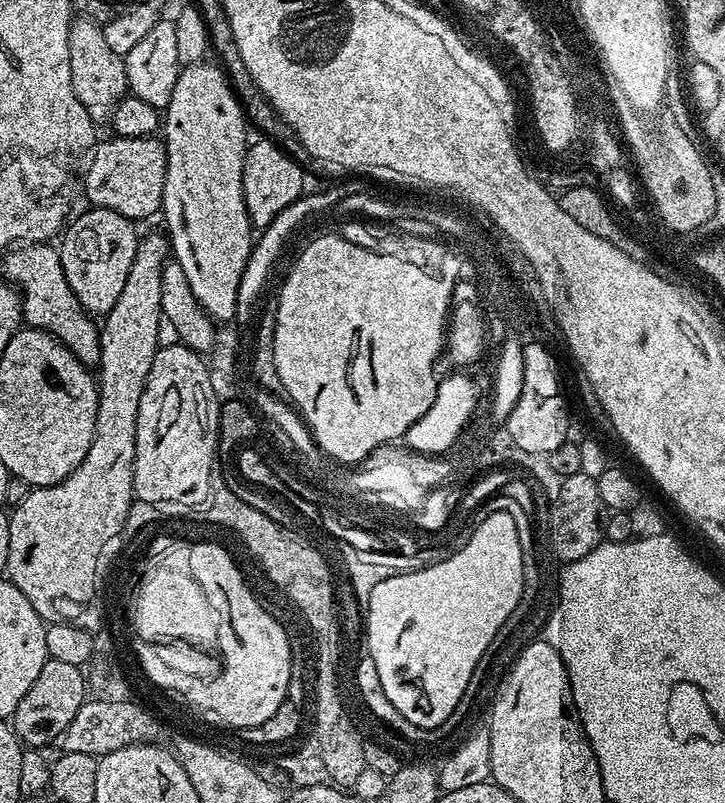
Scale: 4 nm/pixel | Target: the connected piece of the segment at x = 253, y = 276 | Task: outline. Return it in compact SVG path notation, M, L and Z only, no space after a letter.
M358 178L336 184L322 192L305 193L299 199L291 203L286 209L275 216L274 222L267 225L253 243L251 254L247 258L247 264L239 280L238 298L236 299L236 316L245 316L247 320L253 319L255 310L254 304L257 302L260 292L285 244L286 238L304 221L308 216L326 210L337 204L341 205L348 196L363 194L367 191L365 184Z

